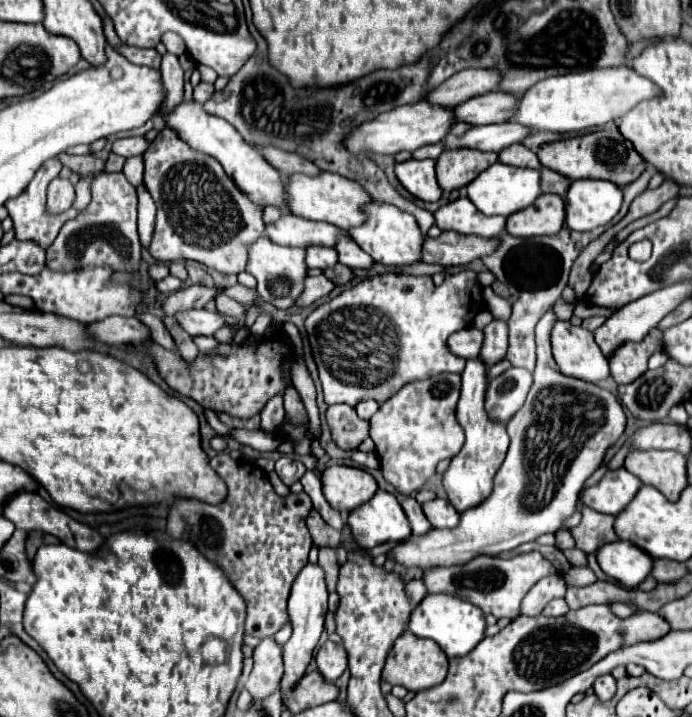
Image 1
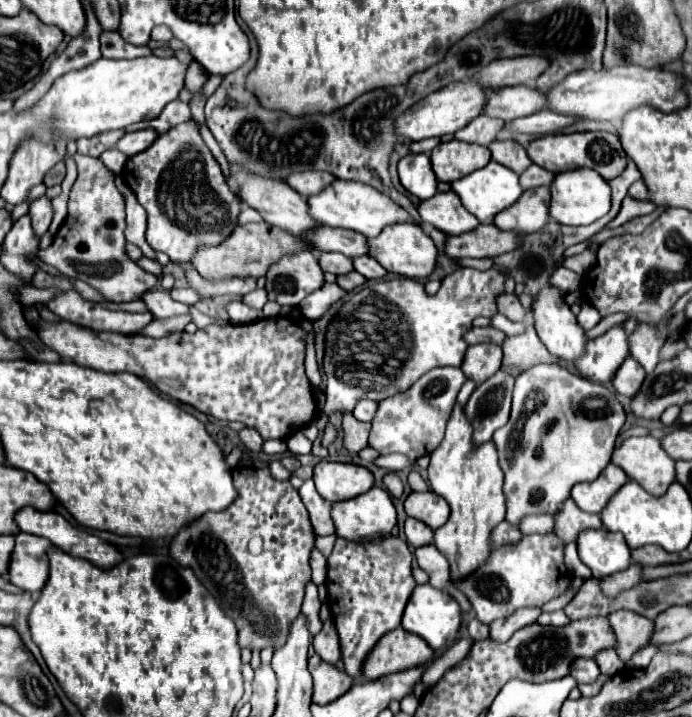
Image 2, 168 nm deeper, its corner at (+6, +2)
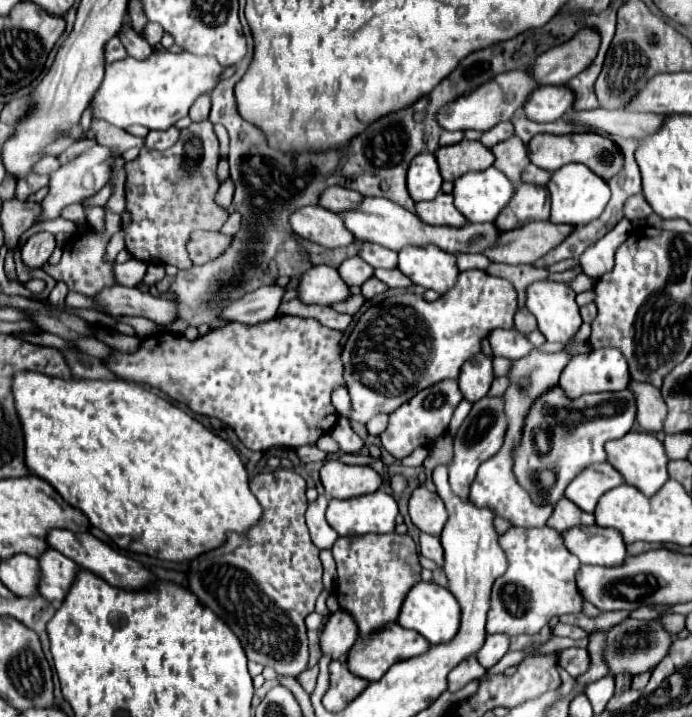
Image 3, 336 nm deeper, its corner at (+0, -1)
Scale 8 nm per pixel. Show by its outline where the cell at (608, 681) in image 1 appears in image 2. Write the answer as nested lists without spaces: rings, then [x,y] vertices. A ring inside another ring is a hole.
[[[578,658],[572,662],[572,668],[570,668],[570,674],[580,682],[580,684],[592,684],[598,680],[600,676],[600,668],[594,660],[588,660],[588,658]]]

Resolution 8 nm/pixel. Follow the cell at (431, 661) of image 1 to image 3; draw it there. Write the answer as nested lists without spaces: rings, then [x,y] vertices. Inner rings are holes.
[[[394,621],[394,623],[388,623],[386,627],[382,627],[382,631],[376,631],[374,635],[370,635],[370,639],[366,639],[366,643],[362,643],[362,639],[358,639],[354,643],[354,647],[348,651],[346,665],[348,665],[350,673],[354,673],[362,679],[368,679],[368,681],[378,681],[396,661],[424,655],[428,651],[428,647],[430,647],[430,643],[426,639],[422,639],[422,635],[418,635],[416,631],[404,629]]]

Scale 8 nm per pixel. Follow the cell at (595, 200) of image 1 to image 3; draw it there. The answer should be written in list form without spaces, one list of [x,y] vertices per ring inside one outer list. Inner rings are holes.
[[[570,163],[560,167],[552,173],[550,183],[546,185],[550,191],[550,203],[552,203],[552,223],[568,223],[568,225],[586,225],[594,219],[598,219],[610,201],[610,187],[604,179],[594,175],[586,165],[582,163]]]

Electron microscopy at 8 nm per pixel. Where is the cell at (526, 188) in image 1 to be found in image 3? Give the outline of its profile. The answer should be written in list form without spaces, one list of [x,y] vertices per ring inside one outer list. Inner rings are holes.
[[[498,169],[472,171],[454,181],[454,205],[470,223],[494,223],[514,195],[516,185]]]

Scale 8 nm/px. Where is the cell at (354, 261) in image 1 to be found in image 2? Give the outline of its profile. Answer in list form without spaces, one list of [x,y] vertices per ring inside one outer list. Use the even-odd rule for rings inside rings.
[[[358,256],[358,258],[352,258],[352,264],[354,264],[354,270],[360,272],[364,278],[368,280],[378,280],[378,278],[384,278],[386,276],[386,270],[370,256]]]

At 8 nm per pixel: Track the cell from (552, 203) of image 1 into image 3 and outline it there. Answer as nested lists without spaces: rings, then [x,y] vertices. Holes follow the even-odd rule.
[[[520,183],[514,191],[514,199],[500,211],[496,227],[500,231],[510,231],[514,227],[526,225],[530,221],[546,221],[550,217],[550,195],[546,187]]]

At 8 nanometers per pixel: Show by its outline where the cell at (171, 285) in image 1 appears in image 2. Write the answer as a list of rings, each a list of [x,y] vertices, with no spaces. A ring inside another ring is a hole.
[[[74,154],[74,160],[78,166],[78,178],[68,200],[68,218],[60,226],[58,236],[54,236],[54,242],[38,252],[38,258],[68,278],[88,282],[110,302],[138,300],[144,292],[156,286],[158,278],[142,270],[126,254],[124,196],[114,184],[116,176],[98,158]]]

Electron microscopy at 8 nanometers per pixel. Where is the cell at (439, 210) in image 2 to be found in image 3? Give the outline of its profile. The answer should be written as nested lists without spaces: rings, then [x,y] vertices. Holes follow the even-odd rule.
[[[438,193],[432,201],[416,203],[416,215],[428,225],[462,227],[466,223],[464,215],[458,213],[458,209],[454,207],[452,195],[446,195],[446,193]]]

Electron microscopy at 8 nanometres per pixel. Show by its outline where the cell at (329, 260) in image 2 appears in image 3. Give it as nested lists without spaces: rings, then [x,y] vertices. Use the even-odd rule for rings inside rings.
[[[352,257],[352,259],[346,259],[340,267],[338,267],[338,273],[340,277],[350,285],[362,285],[366,283],[370,277],[374,277],[374,267],[370,267],[368,263],[364,263],[364,259],[360,257]]]

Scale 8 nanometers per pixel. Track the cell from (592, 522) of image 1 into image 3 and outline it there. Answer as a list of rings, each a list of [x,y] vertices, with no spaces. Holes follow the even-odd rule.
[[[562,497],[556,503],[554,513],[548,519],[548,527],[554,527],[558,533],[564,533],[564,531],[568,531],[570,527],[576,527],[576,525],[592,525],[592,523],[594,523],[594,515],[584,513],[580,507],[576,507],[566,497]]]

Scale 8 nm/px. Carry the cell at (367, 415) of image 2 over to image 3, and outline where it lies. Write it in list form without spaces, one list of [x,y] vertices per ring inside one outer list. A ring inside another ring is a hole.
[[[376,415],[366,423],[370,435],[380,435],[386,429],[386,425],[388,425],[388,415]]]

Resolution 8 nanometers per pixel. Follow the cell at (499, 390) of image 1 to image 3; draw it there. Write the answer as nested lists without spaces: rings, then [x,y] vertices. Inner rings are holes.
[[[484,397],[478,403],[472,405],[472,411],[460,425],[460,429],[454,435],[454,459],[448,465],[448,475],[450,475],[450,487],[460,499],[468,499],[470,493],[470,483],[476,477],[476,471],[480,463],[490,459],[492,455],[498,453],[498,449],[504,443],[504,433],[506,433],[506,415],[504,415],[504,401],[502,397]]]

